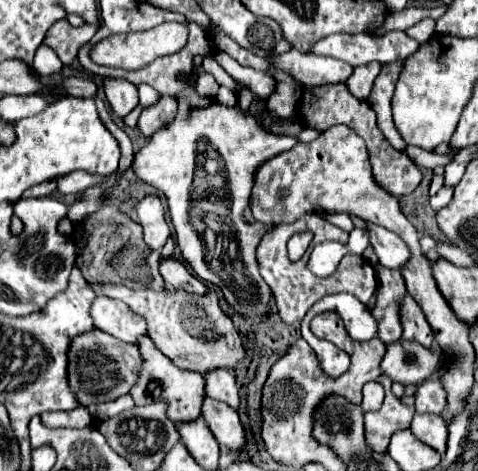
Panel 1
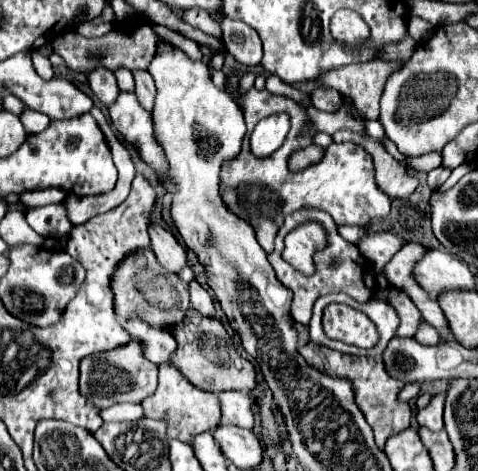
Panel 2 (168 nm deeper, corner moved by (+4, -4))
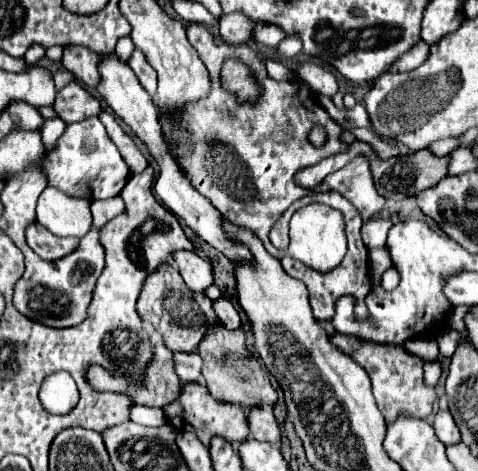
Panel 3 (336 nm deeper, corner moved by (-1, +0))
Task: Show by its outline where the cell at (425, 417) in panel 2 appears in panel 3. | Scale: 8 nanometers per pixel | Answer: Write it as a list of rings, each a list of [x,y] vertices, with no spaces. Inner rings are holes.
[[[438,411],[438,413],[436,413],[434,429],[436,429],[438,439],[440,439],[444,445],[456,445],[456,443],[460,443],[458,427],[456,427],[456,423],[454,423],[454,419],[452,419],[452,415],[450,415],[448,411]]]

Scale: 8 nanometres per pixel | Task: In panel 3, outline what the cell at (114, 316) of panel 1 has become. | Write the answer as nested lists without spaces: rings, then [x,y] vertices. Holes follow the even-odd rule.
[[[174,353],[176,373],[184,383],[204,383],[202,379],[202,359],[198,353]]]

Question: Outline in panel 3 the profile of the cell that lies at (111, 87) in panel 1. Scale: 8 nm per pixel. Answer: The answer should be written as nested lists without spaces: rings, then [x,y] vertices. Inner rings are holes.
[[[66,45],[60,59],[62,67],[82,79],[82,83],[88,87],[96,87],[100,81],[98,61],[100,55],[92,53],[92,49],[84,49],[82,45]]]

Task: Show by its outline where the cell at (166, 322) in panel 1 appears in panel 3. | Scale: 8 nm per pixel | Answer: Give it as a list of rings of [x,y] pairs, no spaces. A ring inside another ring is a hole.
[[[216,325],[208,331],[204,341],[198,347],[200,357],[204,359],[202,375],[206,379],[206,387],[212,393],[214,399],[224,403],[236,403],[244,405],[248,409],[270,405],[274,407],[278,403],[278,393],[270,383],[270,373],[264,369],[264,365],[246,349],[246,335],[242,329],[228,331],[224,325]]]

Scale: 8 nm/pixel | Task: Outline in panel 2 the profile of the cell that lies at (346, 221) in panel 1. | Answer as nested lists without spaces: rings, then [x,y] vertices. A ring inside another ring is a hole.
[[[339,227],[339,235],[351,243],[357,243],[365,235],[365,229],[363,227]]]

